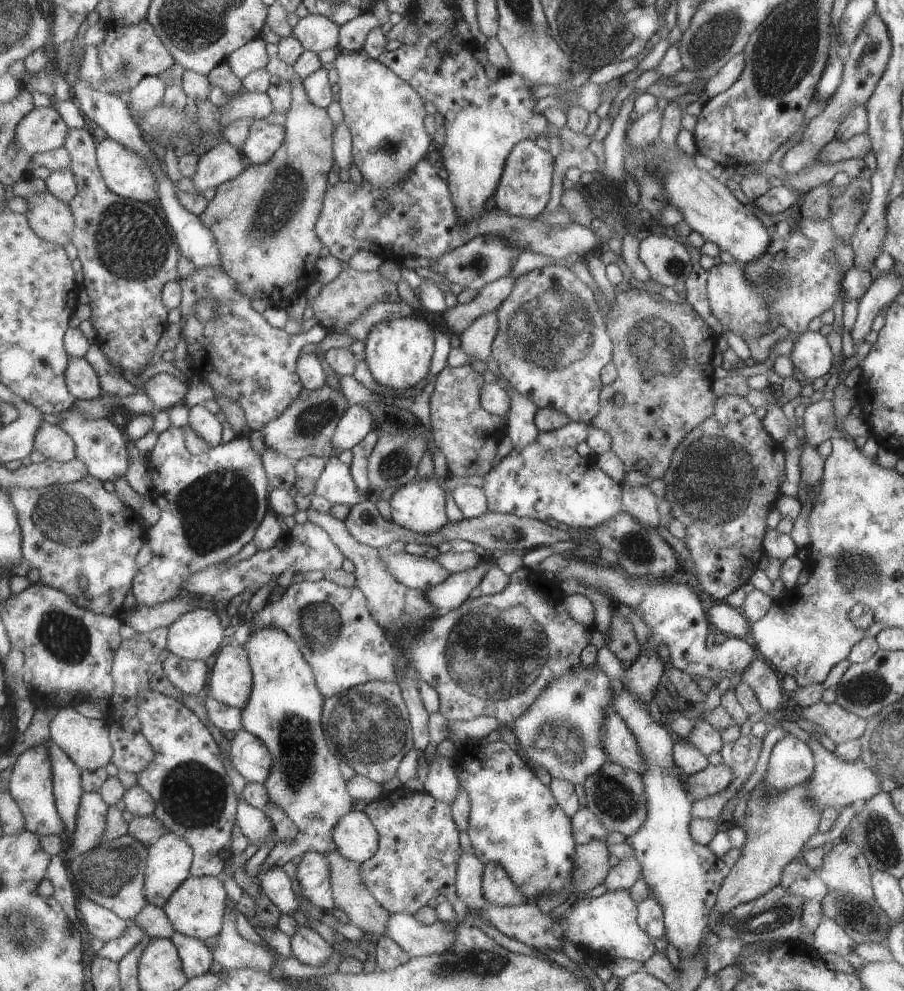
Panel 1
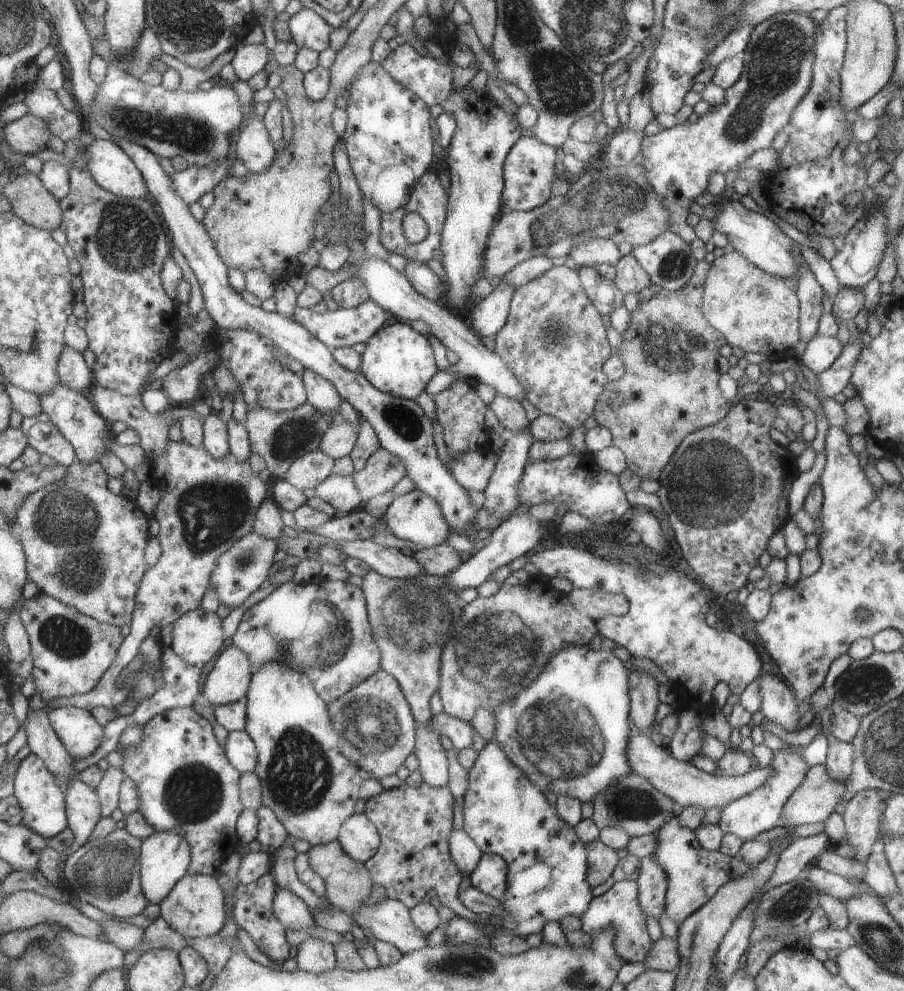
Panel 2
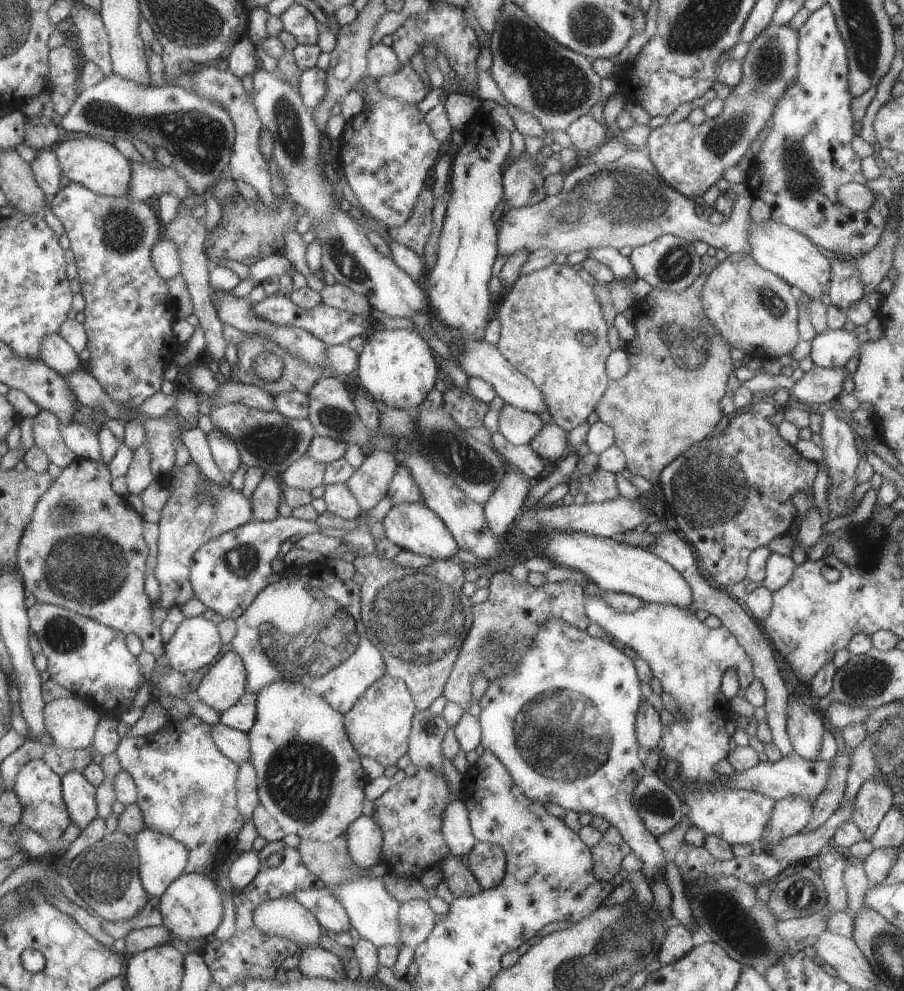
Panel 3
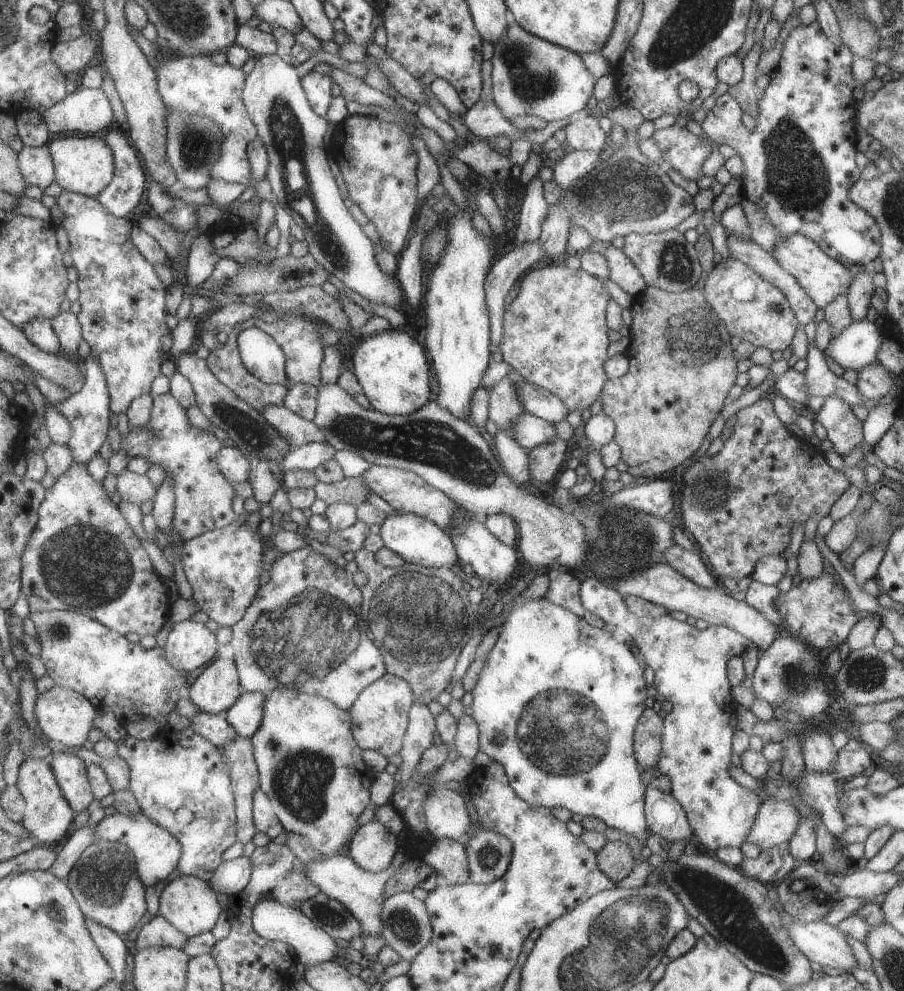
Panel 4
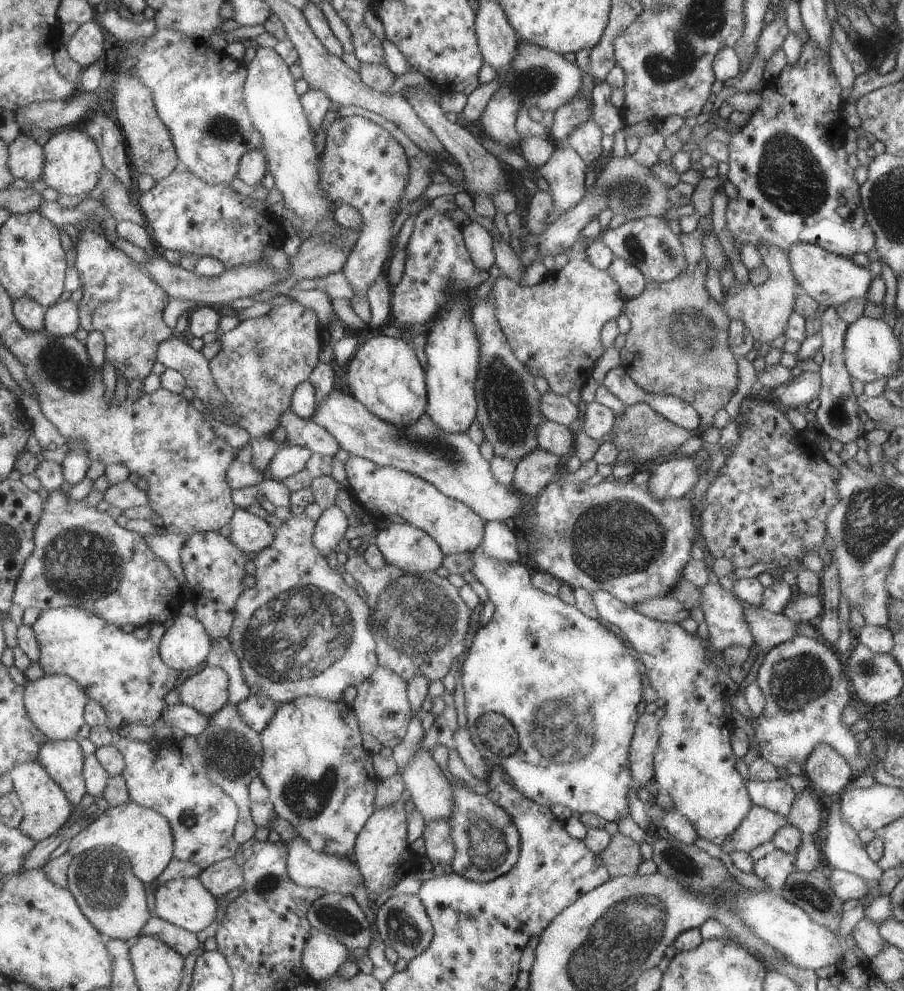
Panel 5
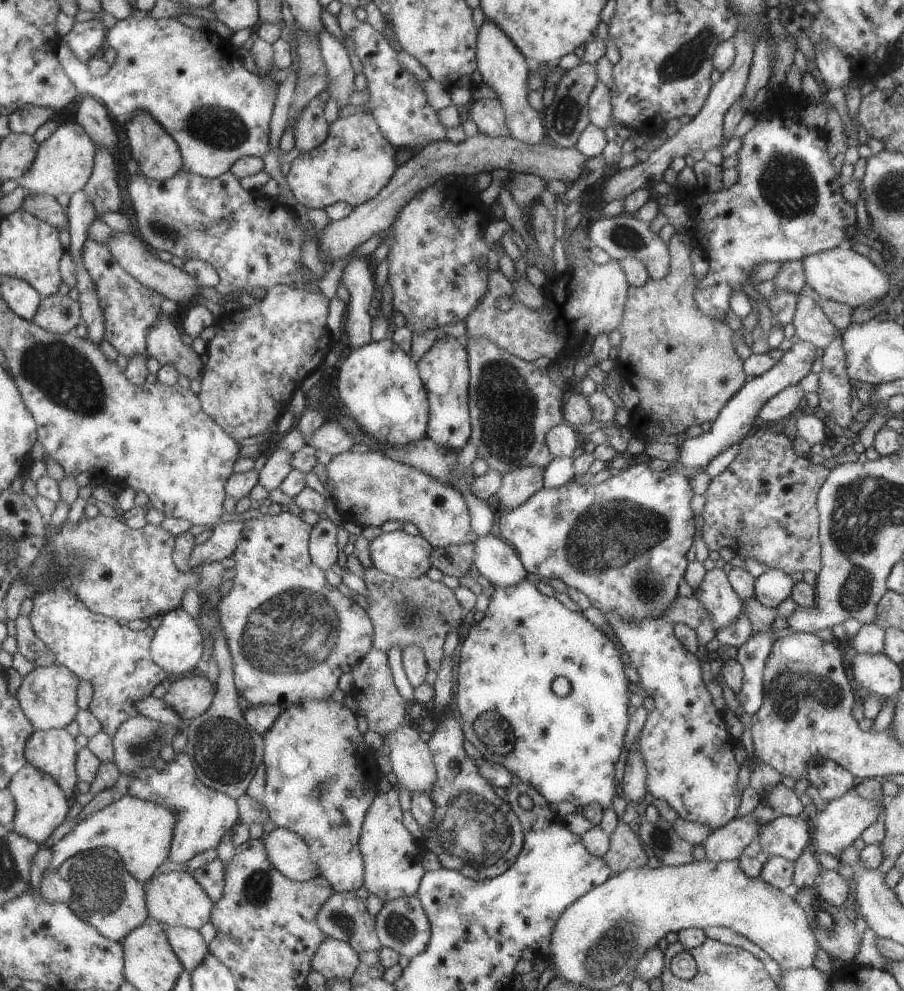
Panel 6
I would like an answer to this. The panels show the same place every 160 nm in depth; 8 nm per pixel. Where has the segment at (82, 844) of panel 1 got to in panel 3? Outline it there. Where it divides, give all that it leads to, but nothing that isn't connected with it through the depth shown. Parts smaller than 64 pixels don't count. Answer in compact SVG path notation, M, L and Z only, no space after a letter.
M81 771L65 775L62 786L72 821L84 831L98 817L98 788Z

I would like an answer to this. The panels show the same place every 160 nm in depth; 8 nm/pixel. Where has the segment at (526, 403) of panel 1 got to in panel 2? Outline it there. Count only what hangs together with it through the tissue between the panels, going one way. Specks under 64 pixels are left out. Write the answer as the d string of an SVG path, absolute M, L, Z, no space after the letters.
M528 427L506 434L500 456L489 475L483 494L482 507L495 515L505 516L519 506L516 497L517 482L528 461L528 450L533 444Z

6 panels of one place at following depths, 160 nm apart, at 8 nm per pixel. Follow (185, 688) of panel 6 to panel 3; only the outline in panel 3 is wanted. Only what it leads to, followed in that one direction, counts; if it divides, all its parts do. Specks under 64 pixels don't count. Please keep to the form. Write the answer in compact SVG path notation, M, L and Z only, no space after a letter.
M229 650L201 679L195 694L198 700L222 713L245 692L246 674L241 658Z

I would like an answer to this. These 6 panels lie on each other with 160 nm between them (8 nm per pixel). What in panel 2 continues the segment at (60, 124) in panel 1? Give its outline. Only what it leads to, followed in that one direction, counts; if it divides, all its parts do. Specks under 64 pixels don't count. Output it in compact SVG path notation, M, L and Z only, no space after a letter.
M27 113L5 127L8 143L23 156L43 152L53 135L49 122L33 113Z

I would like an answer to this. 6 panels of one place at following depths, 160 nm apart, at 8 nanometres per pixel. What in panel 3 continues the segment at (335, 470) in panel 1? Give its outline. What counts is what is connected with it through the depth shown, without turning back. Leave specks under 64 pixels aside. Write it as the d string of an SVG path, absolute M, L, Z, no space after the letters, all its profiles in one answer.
M345 483L323 485L324 493L320 496L326 504L326 510L345 520L355 520L362 510L354 494Z

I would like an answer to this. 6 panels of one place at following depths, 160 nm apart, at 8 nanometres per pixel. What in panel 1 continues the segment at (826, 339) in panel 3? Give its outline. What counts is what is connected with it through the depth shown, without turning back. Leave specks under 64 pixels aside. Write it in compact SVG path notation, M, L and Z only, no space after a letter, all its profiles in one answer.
M809 331L794 340L789 360L795 372L800 372L808 382L823 377L834 363L833 352L827 344L826 336Z

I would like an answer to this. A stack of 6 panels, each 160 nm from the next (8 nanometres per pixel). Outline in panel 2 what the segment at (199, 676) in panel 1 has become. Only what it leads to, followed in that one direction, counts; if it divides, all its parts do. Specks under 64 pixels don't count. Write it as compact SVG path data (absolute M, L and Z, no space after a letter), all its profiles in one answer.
M162 644L160 668L161 676L163 677L164 681L163 687L158 687L158 689L151 696L149 696L149 698L144 698L141 702L138 702L131 714L124 717L117 716L113 720L110 720L109 724L106 726L106 737L104 738L104 744L101 745L91 757L75 759L78 772L83 772L83 770L89 768L91 765L99 764L103 758L107 759L109 752L115 751L115 748L117 748L118 734L126 726L138 724L139 726L143 727L145 722L147 722L150 718L153 718L153 715L161 714L162 710L173 707L191 707L193 702L199 698L200 666L187 664L171 650L169 645Z

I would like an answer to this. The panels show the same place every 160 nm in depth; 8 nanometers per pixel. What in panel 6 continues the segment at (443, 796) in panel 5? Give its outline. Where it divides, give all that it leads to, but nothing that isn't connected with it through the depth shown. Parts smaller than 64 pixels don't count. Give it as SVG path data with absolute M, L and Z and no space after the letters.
M406 724L382 738L389 748L388 758L397 777L396 785L409 793L431 794L435 770L427 743L419 738L418 732Z

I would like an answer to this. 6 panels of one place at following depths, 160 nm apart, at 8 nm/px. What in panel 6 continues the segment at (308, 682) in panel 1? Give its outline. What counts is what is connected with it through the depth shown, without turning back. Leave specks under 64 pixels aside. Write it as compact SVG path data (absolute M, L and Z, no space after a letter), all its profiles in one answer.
M303 699L298 703L294 703L286 706L286 708L277 716L277 719L273 722L273 725L262 735L263 738L263 755L262 762L265 766L265 781L264 781L264 796L262 806L267 810L269 820L273 822L275 827L282 827L294 834L297 834L299 838L305 844L307 844L307 852L309 852L309 858L317 864L317 870L319 870L319 877L325 878L326 882L329 882L329 886L334 892L341 893L344 891L356 891L363 885L363 864L361 854L358 850L358 837L360 836L361 826L365 812L371 805L373 798L378 794L377 784L382 778L381 773L376 769L376 757L372 749L366 746L363 742L363 738L357 730L356 714L348 710L339 702L335 702L331 699L328 700L313 700Z

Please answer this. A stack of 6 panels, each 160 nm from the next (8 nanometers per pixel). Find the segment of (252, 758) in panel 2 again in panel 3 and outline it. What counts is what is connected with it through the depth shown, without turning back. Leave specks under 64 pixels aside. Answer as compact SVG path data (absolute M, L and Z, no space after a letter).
M219 722L211 727L210 735L215 746L235 764L250 759L250 744L243 731L229 728Z

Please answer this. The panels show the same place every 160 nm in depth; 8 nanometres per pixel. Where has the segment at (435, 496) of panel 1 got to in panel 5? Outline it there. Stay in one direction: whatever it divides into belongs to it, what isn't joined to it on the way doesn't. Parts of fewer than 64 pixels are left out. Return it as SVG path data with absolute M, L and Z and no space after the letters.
M406 522L389 523L377 530L373 544L381 552L383 562L399 568L403 574L434 571L444 556L429 534Z

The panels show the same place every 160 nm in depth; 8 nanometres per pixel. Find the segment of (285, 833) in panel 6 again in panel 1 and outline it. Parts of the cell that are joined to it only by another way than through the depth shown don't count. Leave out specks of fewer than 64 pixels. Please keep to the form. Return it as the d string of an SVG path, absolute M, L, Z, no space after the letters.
M405 912L389 913L383 937L391 938L409 957L443 954L455 944L455 930L447 930L443 922L437 920L431 925L415 921Z

